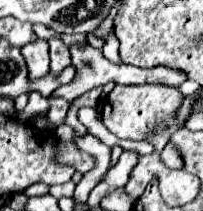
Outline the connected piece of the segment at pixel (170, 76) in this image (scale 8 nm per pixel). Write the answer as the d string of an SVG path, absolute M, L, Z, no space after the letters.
M70 47L72 53L72 65L76 67L76 79L70 85L62 85L58 87L50 97L62 97L66 101L74 101L76 97L80 97L82 93L98 87L98 85L106 85L108 81L114 83L122 83L122 85L134 85L134 83L164 83L164 85L174 85L180 87L182 81L186 81L186 73L180 69L172 69L172 67L150 67L150 69L142 69L142 67L134 67L134 65L114 65L110 61L104 59L102 51L94 49L94 47Z

